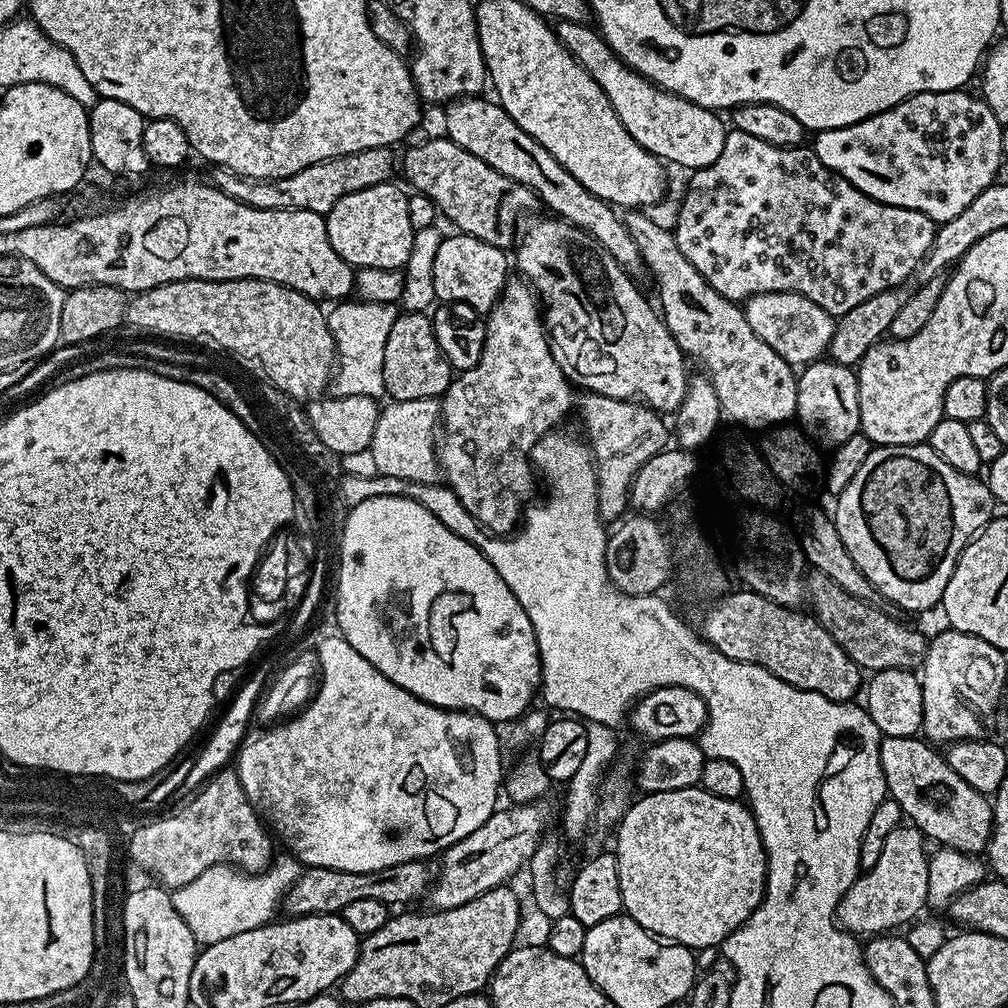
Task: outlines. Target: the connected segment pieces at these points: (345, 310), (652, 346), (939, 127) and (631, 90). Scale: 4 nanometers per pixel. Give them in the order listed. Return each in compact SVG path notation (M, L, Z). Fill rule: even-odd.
M348 298L333 303L326 315L330 334L336 343L336 366L331 391L336 391L340 398L364 395L379 401L385 395L382 361L386 359L386 338L390 338L390 329L394 327L398 315L397 305Z
M548 219L552 220L538 221L525 236L523 233L519 237L514 248L514 264L520 267L519 275L538 294L539 303L546 313L554 362L569 381L580 383L588 392L615 400L643 402L661 414L675 413L688 389L690 369L684 365L684 351L664 325L663 315L654 307L653 301L651 304L636 289L632 281L635 279L594 237L567 220Z
M968 90L954 92L919 92L885 112L874 114L845 128L826 128L815 133L816 157L831 172L846 178L855 188L883 204L906 210L918 210L937 225L950 222L982 194L997 183L1000 163L1006 160L1002 150L1002 125L994 118L990 106Z
M561 20L555 25L554 31L571 56L584 67L586 74L590 74L590 78L602 86L610 106L614 106L614 114L618 114L618 122L626 126L630 138L634 138L638 146L662 162L677 164L687 170L705 168L718 162L718 154L722 154L722 148L726 146L729 129L726 124L724 128L713 109L675 96L665 88L651 84L644 76L639 76L631 66L616 57L616 52L591 23Z

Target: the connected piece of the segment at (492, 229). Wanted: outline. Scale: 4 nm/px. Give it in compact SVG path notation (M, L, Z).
M441 138L441 140L424 140L421 144L416 144L413 148L408 148L402 152L402 172L404 176L413 184L415 191L421 196L429 196L436 203L437 213L444 216L453 224L457 233L473 236L482 242L490 242L490 246L498 246L505 250L513 247L517 239L516 219L524 216L527 212L532 212L538 208L538 197L531 192L524 184L515 184L506 174L498 174L494 166L486 166L482 158L474 158L470 150L462 150L453 140Z

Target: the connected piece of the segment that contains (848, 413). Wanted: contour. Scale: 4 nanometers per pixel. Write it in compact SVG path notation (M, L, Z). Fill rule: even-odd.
M827 358L813 360L799 373L796 381L795 419L799 427L807 432L809 440L824 450L835 450L839 444L846 442L846 438L857 435L860 432L860 411L858 410L856 372L847 364L836 364Z

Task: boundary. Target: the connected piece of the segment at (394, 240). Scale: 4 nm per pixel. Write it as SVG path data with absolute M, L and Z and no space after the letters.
M396 182L370 186L366 190L346 194L346 198L334 202L332 209L326 213L326 223L330 246L353 269L403 269L410 258L415 231L410 222L408 196Z

